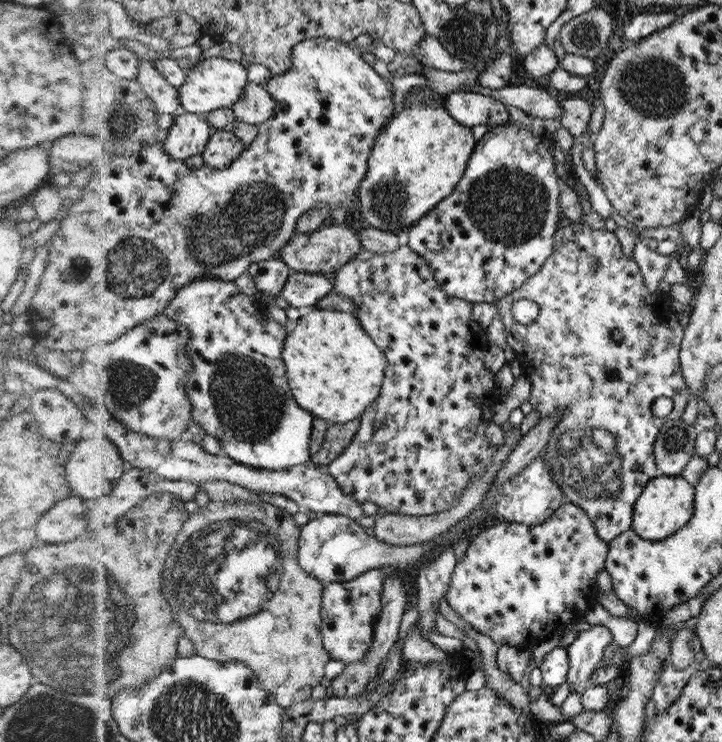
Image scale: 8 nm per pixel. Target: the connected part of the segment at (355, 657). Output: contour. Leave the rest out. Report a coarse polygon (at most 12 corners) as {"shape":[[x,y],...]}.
{"shape":[[384,570],[326,584],[323,636],[362,661],[383,612]]}

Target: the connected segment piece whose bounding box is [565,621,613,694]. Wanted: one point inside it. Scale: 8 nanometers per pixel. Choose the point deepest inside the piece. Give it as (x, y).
(585, 650)

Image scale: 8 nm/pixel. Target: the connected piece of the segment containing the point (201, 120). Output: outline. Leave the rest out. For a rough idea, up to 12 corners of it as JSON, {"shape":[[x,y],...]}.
{"shape":[[208,116],[175,118],[165,140],[178,160],[205,154],[216,128]]}

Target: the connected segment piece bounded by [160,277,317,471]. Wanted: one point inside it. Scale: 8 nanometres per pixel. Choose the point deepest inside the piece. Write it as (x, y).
(241, 390)

